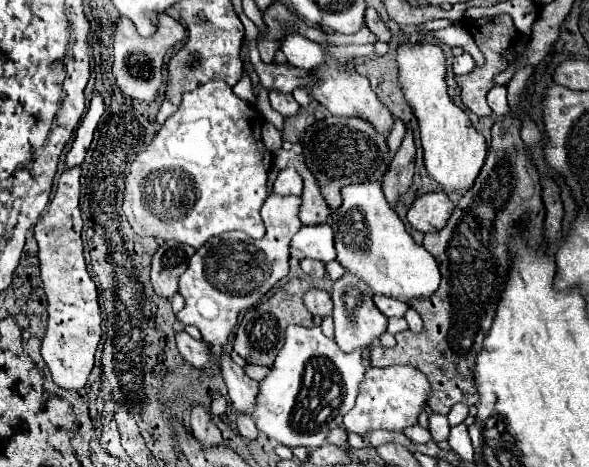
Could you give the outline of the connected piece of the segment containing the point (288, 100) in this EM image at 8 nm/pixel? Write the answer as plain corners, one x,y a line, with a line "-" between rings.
270,90
270,104
282,116
294,116
298,112
298,108
300,108
292,94
282,94
282,92
276,92
276,90

